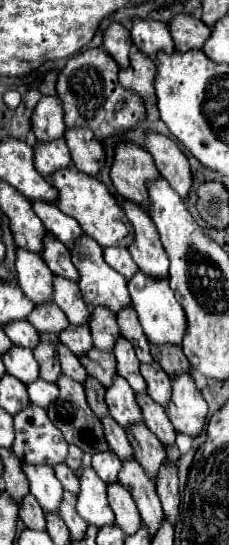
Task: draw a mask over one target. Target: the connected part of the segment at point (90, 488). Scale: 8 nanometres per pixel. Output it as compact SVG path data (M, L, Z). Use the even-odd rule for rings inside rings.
M93 469L81 473L81 493L77 495L77 513L87 525L97 529L115 525L115 515L107 503L107 485L97 477Z

